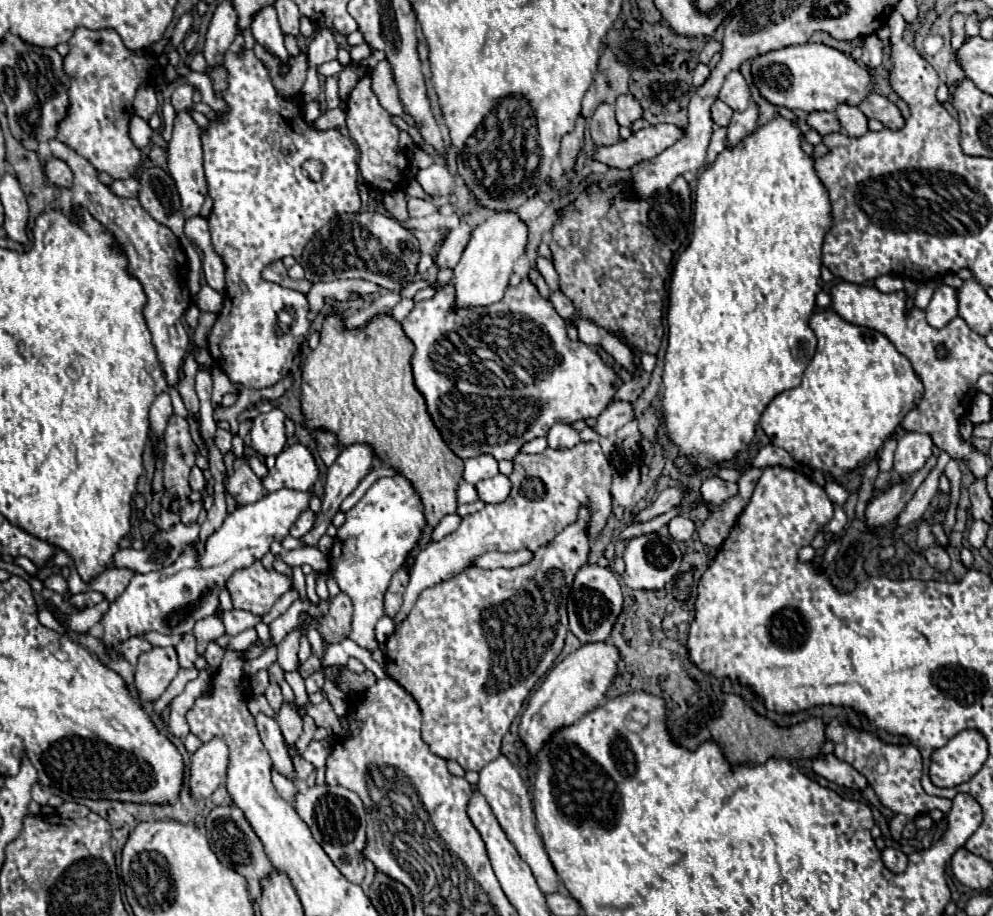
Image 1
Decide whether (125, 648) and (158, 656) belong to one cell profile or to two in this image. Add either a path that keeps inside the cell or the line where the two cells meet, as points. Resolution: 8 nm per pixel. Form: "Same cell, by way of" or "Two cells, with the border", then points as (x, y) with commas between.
Two cells, with the border (135, 666), (137, 665), (138, 657), (143, 652), (150, 651), (150, 649), (152, 649), (153, 646)

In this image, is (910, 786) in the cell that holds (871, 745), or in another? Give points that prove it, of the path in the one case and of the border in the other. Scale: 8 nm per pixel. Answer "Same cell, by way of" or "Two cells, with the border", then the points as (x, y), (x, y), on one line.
Same cell, by way of (875, 774), (900, 792)

